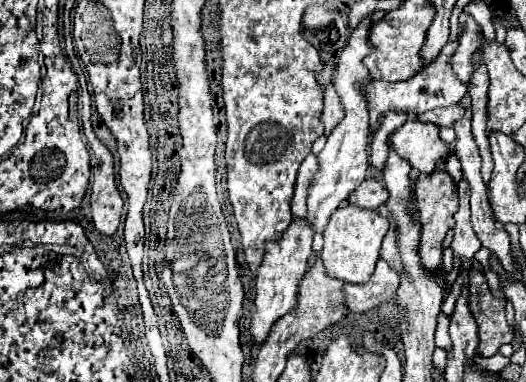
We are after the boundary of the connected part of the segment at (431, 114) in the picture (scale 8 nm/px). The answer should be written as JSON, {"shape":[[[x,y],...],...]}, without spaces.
{"shape":[[[451,105],[451,107],[441,107],[441,109],[433,109],[423,113],[421,117],[417,117],[419,121],[429,121],[429,123],[437,123],[443,127],[451,127],[461,115],[465,113],[465,109],[461,105]]]}

